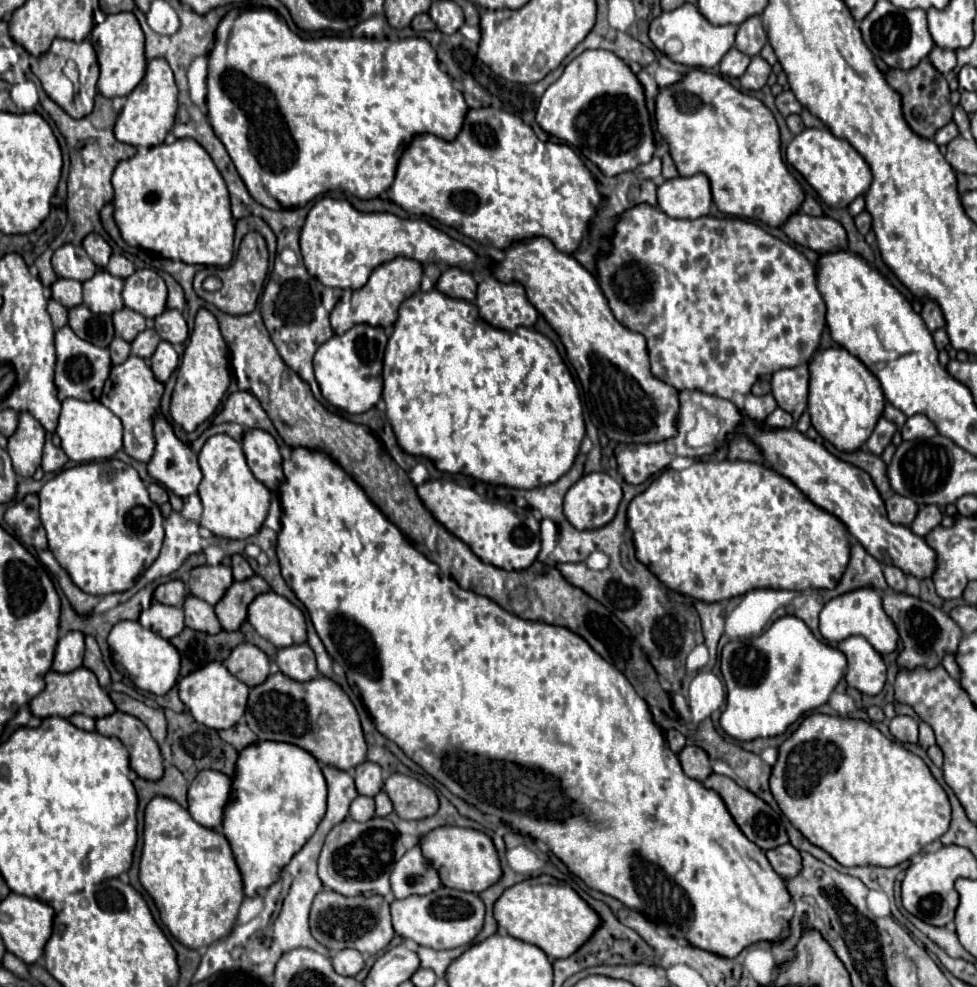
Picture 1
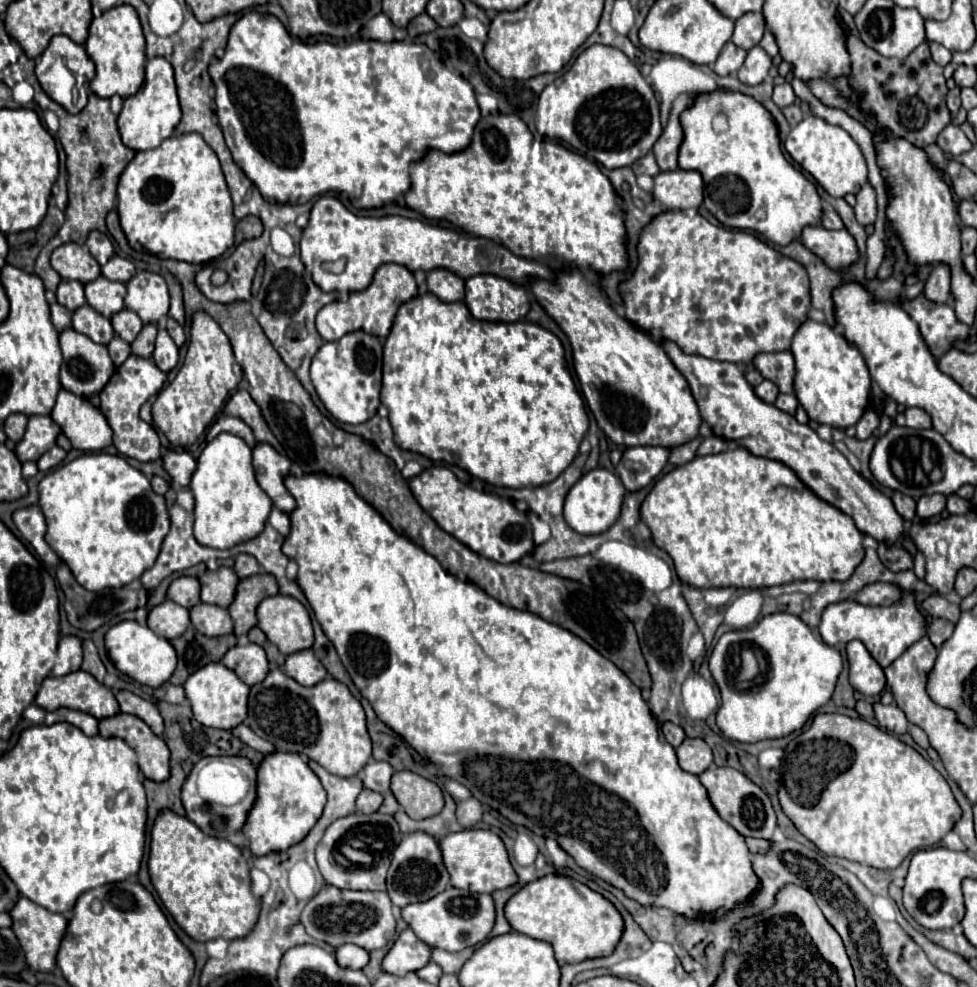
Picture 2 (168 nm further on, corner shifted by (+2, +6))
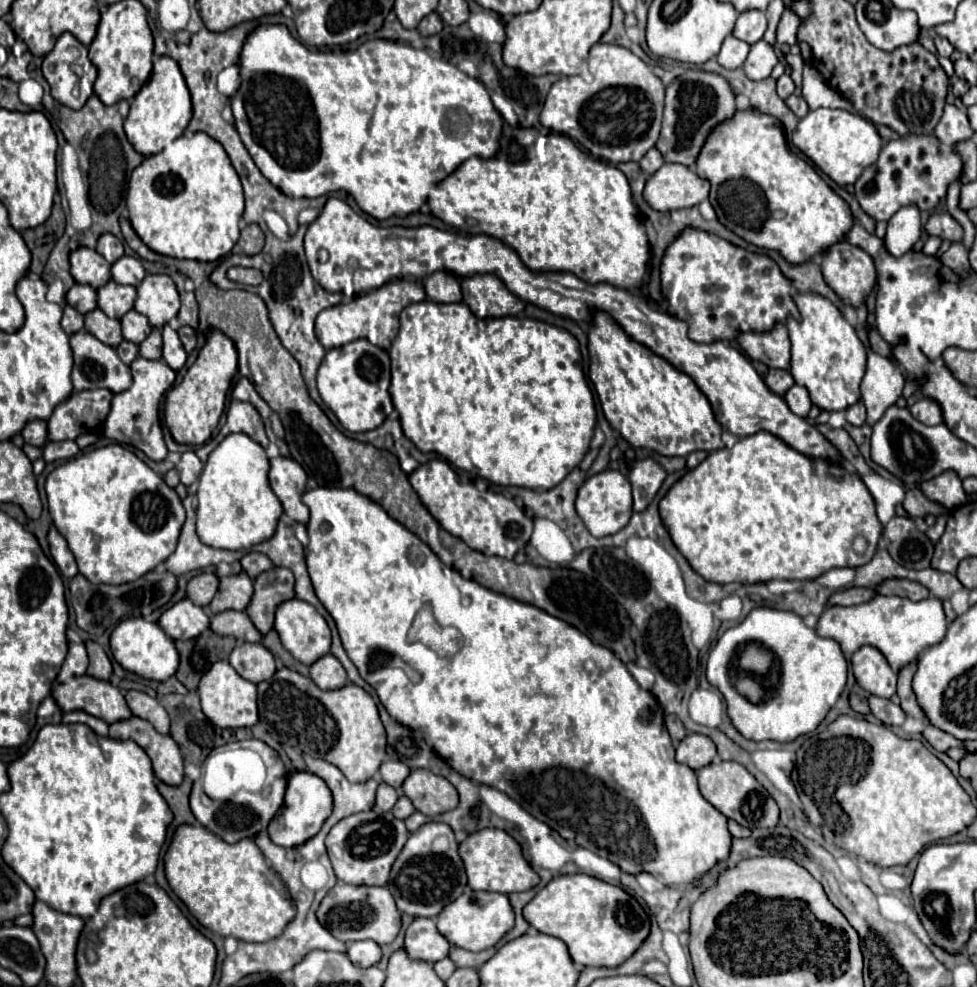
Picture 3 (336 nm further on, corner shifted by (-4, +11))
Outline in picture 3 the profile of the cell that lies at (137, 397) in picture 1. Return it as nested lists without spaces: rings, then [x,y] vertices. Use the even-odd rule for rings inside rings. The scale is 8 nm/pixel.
[[[137,357],[131,363],[131,375],[133,375],[133,385],[113,395],[109,415],[103,423],[103,435],[117,443],[125,443],[143,451],[153,461],[163,461],[167,457],[167,447],[159,423],[159,401],[163,399],[165,391],[173,385],[175,371],[163,359],[151,361],[145,357]]]

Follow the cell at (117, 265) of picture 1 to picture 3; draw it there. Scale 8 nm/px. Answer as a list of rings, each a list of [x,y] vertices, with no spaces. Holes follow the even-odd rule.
[[[123,255],[119,261],[115,261],[111,265],[111,275],[113,275],[113,281],[117,281],[121,285],[137,287],[139,281],[143,281],[143,277],[145,277],[145,269],[139,259]]]

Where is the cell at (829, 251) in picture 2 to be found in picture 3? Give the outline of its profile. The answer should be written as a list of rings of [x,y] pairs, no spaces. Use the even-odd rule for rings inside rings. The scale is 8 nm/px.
[[[837,241],[823,255],[821,269],[827,285],[851,307],[859,307],[875,285],[873,257],[849,241]]]

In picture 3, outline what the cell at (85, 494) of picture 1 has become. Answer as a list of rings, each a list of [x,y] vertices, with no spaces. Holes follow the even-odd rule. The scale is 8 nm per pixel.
[[[117,443],[55,467],[47,475],[45,491],[53,525],[67,539],[79,573],[91,583],[121,585],[137,581],[177,547],[185,509],[175,489],[167,487],[163,477]]]

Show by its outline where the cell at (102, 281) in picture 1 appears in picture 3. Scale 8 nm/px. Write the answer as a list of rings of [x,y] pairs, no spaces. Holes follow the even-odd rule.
[[[111,279],[97,289],[97,305],[109,317],[121,319],[133,307],[133,301],[135,301],[135,287],[131,285],[119,285]]]

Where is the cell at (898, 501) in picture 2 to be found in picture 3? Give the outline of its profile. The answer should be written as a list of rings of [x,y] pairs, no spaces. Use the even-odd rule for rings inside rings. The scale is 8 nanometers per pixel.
[[[909,489],[905,493],[905,501],[903,501],[903,509],[911,515],[911,517],[925,517],[929,513],[939,515],[945,509],[941,505],[935,505],[933,501],[927,501],[927,497],[923,497],[923,493],[919,489]]]

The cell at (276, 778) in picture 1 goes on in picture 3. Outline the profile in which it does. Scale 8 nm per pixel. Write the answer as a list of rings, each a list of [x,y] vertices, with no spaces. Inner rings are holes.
[[[293,771],[287,777],[287,789],[285,789],[285,805],[277,811],[277,815],[271,819],[267,833],[273,843],[281,847],[297,847],[311,839],[323,825],[323,821],[331,815],[333,809],[333,797],[327,787],[327,783],[309,771]]]

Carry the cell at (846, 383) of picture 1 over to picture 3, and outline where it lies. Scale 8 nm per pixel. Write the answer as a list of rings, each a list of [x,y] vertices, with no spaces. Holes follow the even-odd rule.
[[[813,293],[795,295],[801,321],[787,319],[791,339],[791,375],[797,385],[807,387],[811,403],[821,411],[845,411],[861,399],[861,379],[867,367],[867,351],[853,325],[825,297]]]

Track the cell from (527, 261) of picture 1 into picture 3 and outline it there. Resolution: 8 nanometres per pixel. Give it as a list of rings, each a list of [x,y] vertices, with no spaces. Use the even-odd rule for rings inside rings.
[[[591,309],[591,321],[589,321],[589,379],[599,395],[605,419],[609,425],[623,435],[633,447],[643,447],[661,455],[683,455],[687,457],[691,451],[717,451],[723,447],[721,441],[721,425],[715,421],[713,409],[699,391],[699,387],[693,383],[693,379],[687,373],[681,373],[675,369],[667,359],[653,353],[643,343],[633,341],[623,327],[605,311]]]

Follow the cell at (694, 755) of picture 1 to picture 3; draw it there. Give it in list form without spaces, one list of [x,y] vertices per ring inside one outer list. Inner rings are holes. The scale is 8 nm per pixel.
[[[689,733],[679,745],[677,745],[677,761],[689,765],[691,769],[701,769],[709,765],[717,755],[715,743],[701,733]]]

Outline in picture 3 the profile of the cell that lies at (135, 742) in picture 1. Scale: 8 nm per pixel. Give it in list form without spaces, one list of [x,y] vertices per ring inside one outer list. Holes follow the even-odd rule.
[[[129,717],[109,725],[109,737],[133,739],[149,755],[155,775],[167,785],[179,785],[183,781],[183,759],[179,747],[171,735],[161,735],[155,727],[141,719]]]

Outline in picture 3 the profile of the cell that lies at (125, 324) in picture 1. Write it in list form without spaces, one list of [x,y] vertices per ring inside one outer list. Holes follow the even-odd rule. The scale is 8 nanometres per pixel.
[[[135,309],[127,311],[121,317],[121,327],[123,327],[123,337],[131,343],[137,343],[137,345],[151,333],[151,325],[149,325],[147,317],[137,313]]]

